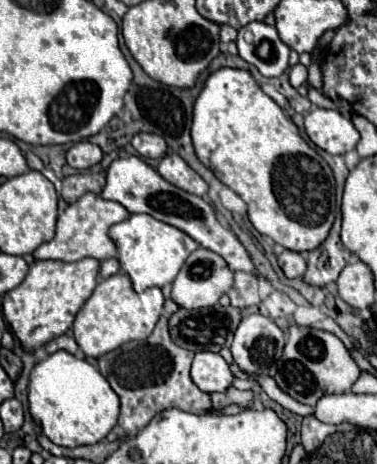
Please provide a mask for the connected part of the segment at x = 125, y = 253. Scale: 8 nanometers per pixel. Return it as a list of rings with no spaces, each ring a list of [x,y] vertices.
[[[131,215],[129,219],[113,225],[109,229],[109,237],[117,243],[117,259],[121,263],[121,269],[131,277],[133,289],[137,293],[143,293],[149,287],[163,287],[167,283],[173,283],[185,259],[199,247],[181,229],[157,221],[149,215]]]

